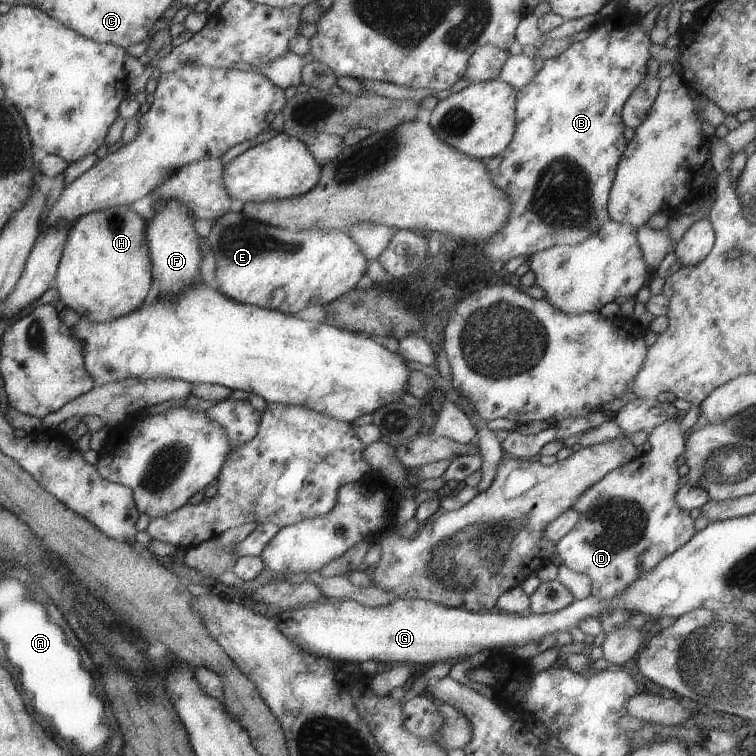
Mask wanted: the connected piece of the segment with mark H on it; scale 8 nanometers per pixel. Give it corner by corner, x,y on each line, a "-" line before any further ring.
132,205
93,211
78,218
69,228
57,269
55,288
60,293
60,301
94,323
104,323
136,311
143,306
154,279
148,244
147,220
137,214

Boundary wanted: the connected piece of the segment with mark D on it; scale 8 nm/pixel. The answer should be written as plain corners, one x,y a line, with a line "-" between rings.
670,418
649,433
650,452
635,457
627,464
612,470
589,487
571,509
576,510
579,522
574,529
555,544
559,560
571,570
588,576
594,584
592,595
599,599
613,599
631,586
644,572
653,570
658,562
672,555
697,534
695,520
675,502
680,488
676,460
685,452
686,438
678,420

